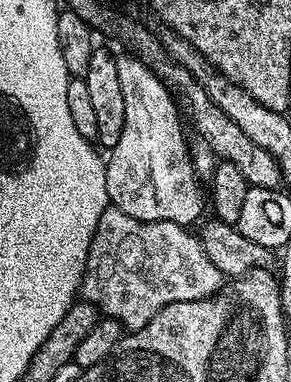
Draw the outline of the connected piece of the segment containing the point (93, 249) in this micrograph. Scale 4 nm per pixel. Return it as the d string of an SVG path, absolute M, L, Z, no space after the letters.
M109 205L102 212L102 220L98 220L98 228L94 228L94 240L90 240L90 256L86 260L86 268L80 281L79 297L96 306L105 319L113 318L125 326L125 331L131 332L146 328L153 316L170 304L202 300L211 294L219 294L225 282L224 275L218 268L214 268L199 237L191 229L173 222L134 220L134 216L126 216L126 212Z

